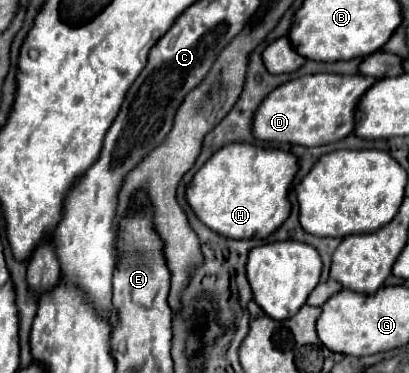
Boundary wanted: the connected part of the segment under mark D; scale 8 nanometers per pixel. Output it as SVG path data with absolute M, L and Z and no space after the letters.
M316 73L296 77L266 95L264 103L260 103L254 113L252 133L256 139L266 143L288 143L302 147L316 147L338 141L352 133L352 117L360 95L374 83L376 79L362 75Z

